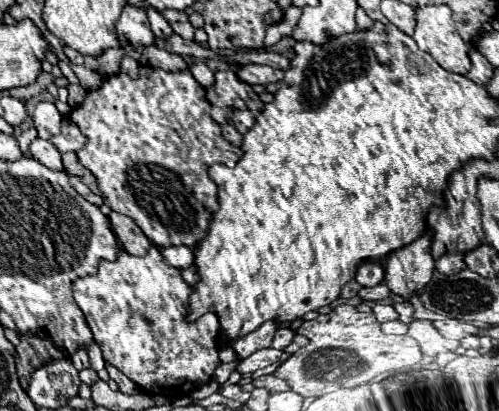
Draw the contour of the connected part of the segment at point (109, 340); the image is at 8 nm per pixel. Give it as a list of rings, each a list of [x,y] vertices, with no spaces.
[[[150,247],[144,257],[130,255],[120,251],[116,261],[102,261],[96,275],[80,277],[72,285],[74,299],[82,309],[88,327],[94,335],[94,341],[102,349],[102,355],[108,363],[120,369],[128,379],[132,379],[144,393],[152,395],[190,395],[198,385],[204,385],[212,379],[216,367],[220,365],[218,357],[218,315],[208,311],[196,321],[188,321],[190,315],[190,295],[192,287],[182,279],[180,269],[168,265],[158,247]]]

